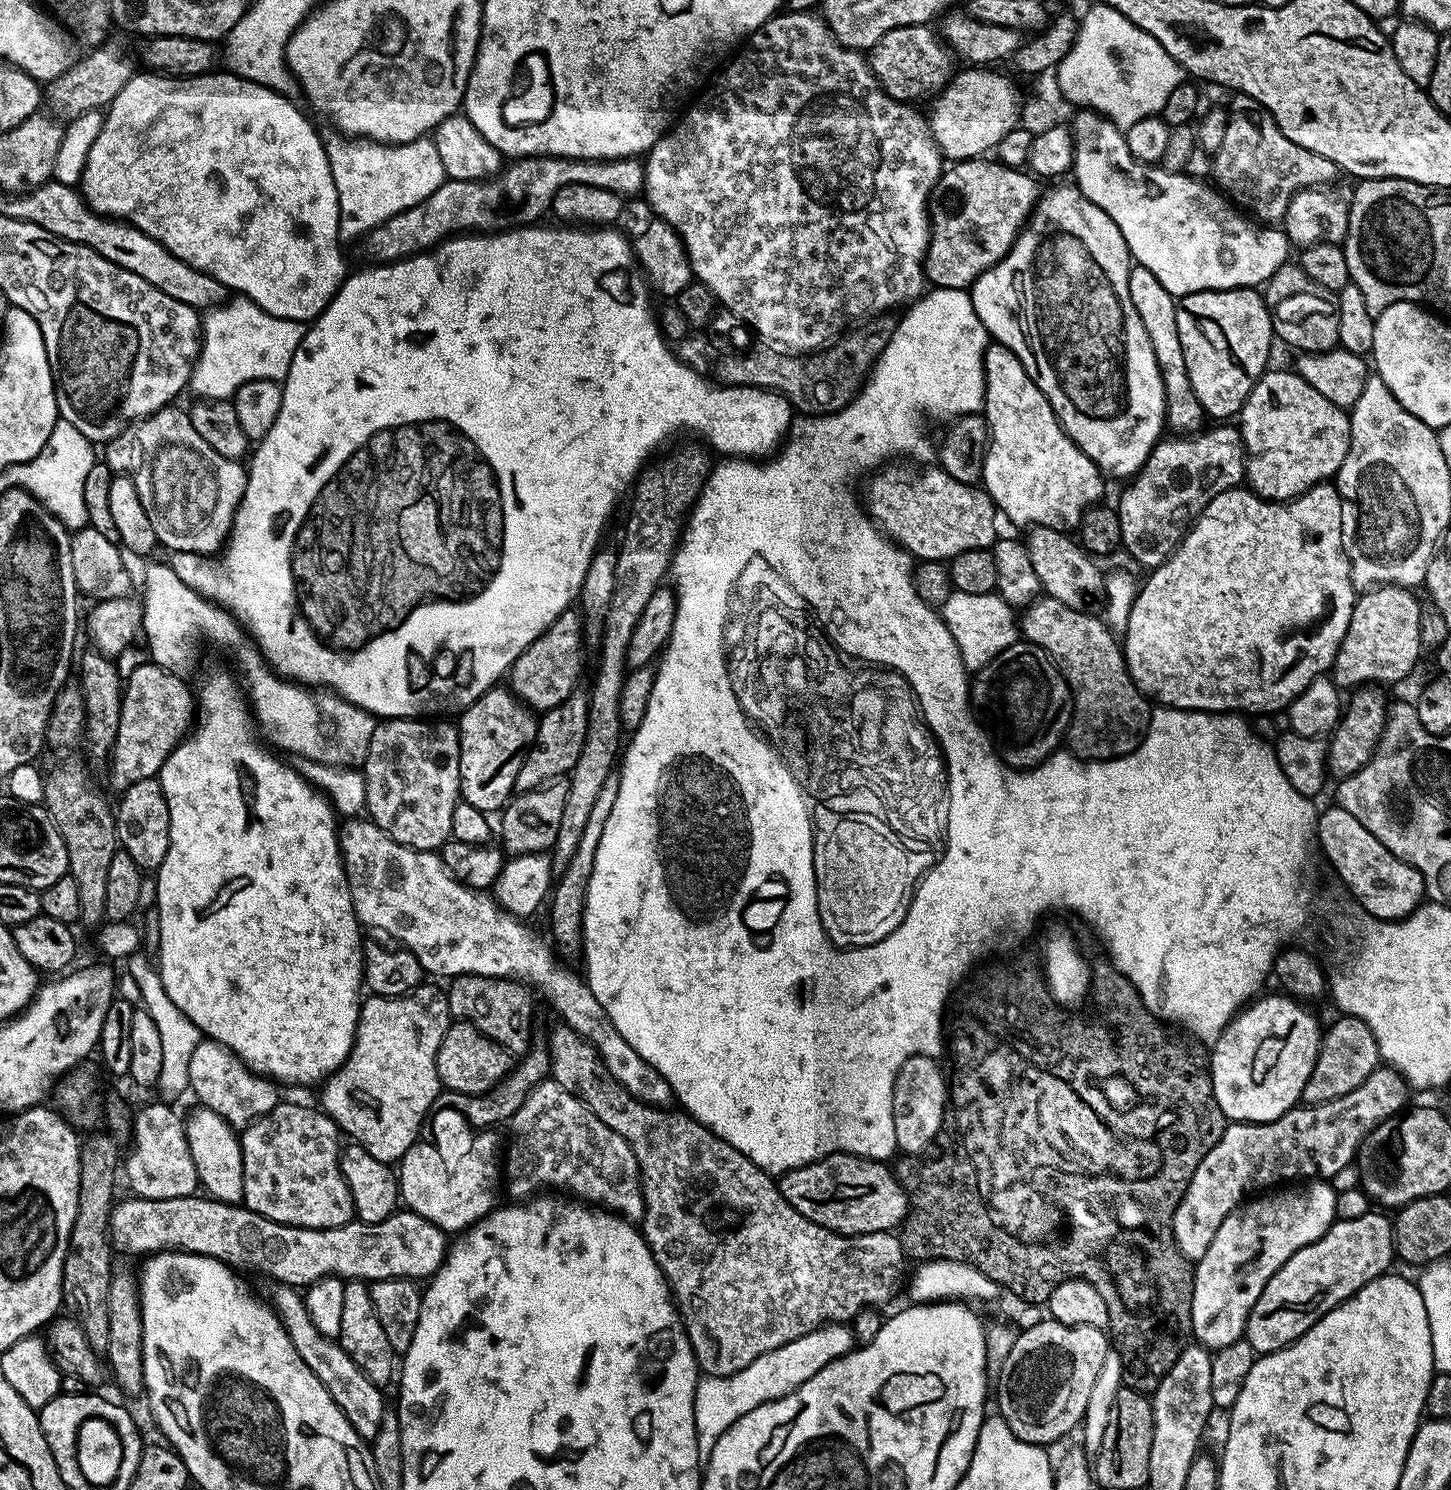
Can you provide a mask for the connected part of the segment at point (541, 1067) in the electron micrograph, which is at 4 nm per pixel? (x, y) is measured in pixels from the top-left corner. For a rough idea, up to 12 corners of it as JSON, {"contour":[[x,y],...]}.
{"contour":[[533,1041],[481,1096],[441,1091],[432,1112],[453,1109],[474,1130],[505,1123],[547,1079],[547,1045]]}

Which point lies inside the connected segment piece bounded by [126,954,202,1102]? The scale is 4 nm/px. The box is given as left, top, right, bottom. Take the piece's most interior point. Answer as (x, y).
(179, 1037)

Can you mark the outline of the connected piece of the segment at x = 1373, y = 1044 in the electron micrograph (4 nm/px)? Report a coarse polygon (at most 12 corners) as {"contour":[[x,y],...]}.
{"contour":[[1343,1014],[1320,1037],[1305,1105],[1358,1090],[1381,1067],[1362,1018]]}

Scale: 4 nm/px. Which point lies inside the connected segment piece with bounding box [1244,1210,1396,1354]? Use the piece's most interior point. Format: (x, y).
(1326, 1272)

